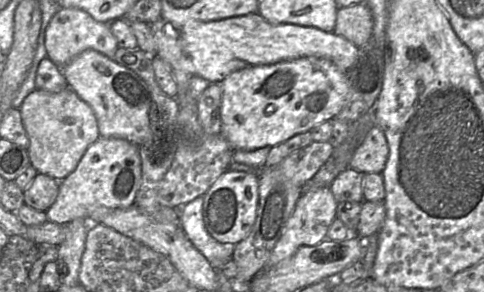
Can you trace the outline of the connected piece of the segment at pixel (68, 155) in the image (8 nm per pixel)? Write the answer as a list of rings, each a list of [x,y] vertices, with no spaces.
[[[70,87],[60,92],[34,89],[19,108],[29,139],[27,149],[30,164],[38,173],[57,181],[72,173],[87,148],[99,137],[99,129],[92,108]]]

